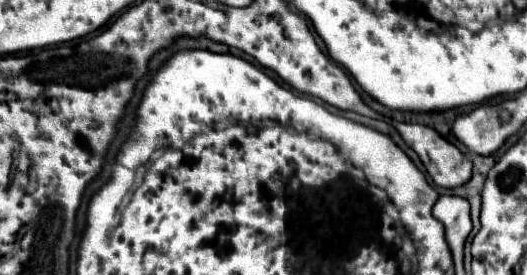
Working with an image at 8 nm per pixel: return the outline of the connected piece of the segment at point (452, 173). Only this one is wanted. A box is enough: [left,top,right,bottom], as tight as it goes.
[397,123,473,189]

